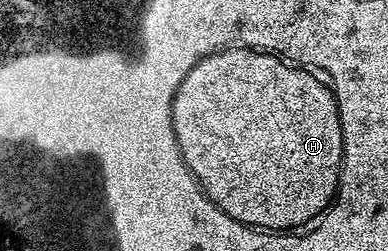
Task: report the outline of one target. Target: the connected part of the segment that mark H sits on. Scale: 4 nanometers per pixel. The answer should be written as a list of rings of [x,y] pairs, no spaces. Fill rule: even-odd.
[[[236,46],[228,47],[226,51],[234,55],[234,111],[226,101],[230,113],[226,113],[226,121],[218,123],[216,137],[184,139],[184,149],[180,149],[182,162],[206,196],[225,215],[245,227],[273,233],[305,228],[319,218],[338,194],[342,126],[334,92],[317,79],[319,76],[313,70],[291,65],[269,51]]]

